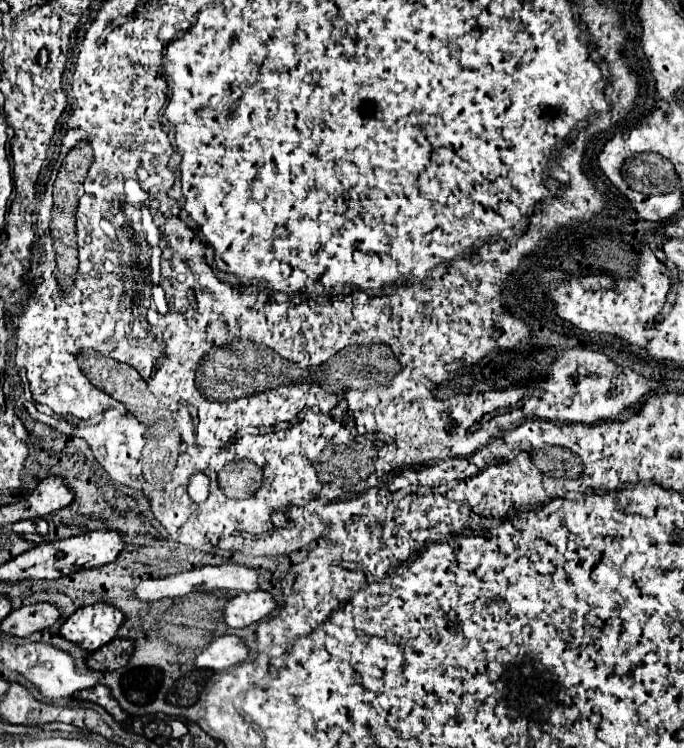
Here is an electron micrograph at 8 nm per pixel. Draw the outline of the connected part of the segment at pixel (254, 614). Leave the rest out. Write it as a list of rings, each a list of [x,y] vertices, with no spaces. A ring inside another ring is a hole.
[[[266,590],[240,592],[236,598],[228,602],[224,610],[224,622],[234,628],[244,628],[244,626],[264,620],[276,608],[278,608],[278,602]]]

